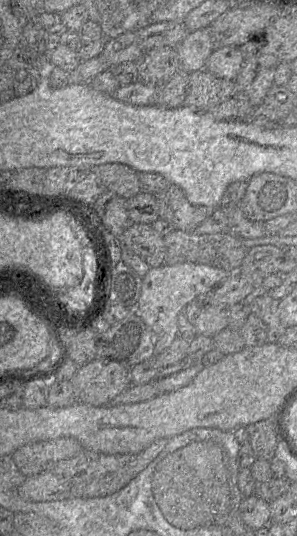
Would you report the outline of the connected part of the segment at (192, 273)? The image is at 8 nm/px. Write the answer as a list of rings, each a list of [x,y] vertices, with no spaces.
[[[194,263],[164,264],[150,268],[142,278],[141,295],[135,312],[150,329],[156,353],[162,353],[178,337],[178,317],[194,300],[207,296],[231,273],[212,266]]]

